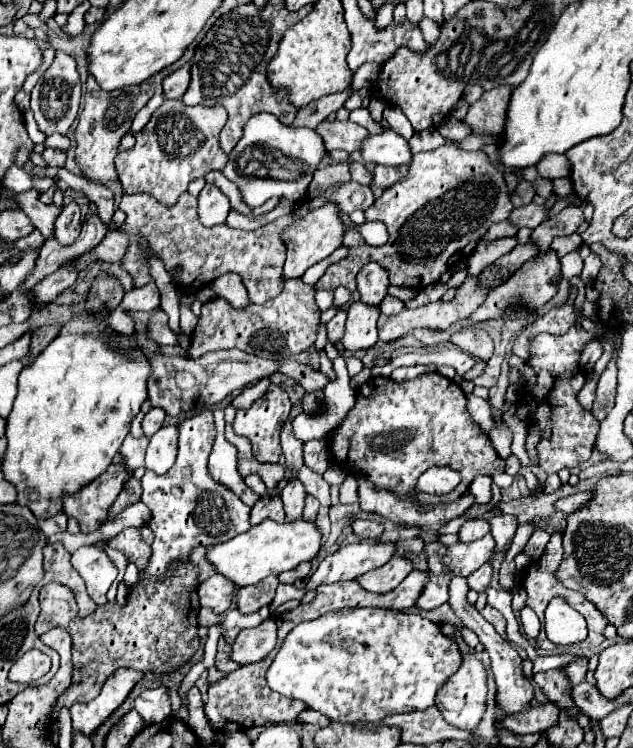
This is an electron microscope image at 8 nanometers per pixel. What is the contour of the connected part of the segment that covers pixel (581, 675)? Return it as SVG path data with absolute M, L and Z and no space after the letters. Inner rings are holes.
M578 656L578 660L574 660L574 662L570 662L568 666L564 666L562 672L566 674L570 686L574 688L576 684L584 682L584 678L586 678L586 672L588 672L588 658L586 658L586 656Z

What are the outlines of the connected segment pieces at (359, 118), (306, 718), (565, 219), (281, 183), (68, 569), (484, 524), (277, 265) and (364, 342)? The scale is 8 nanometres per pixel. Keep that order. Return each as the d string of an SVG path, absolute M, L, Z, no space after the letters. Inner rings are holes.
M368 108L352 110L352 112L350 112L350 120L356 122L356 124L360 124L360 126L364 126L364 128L368 128L370 132L384 132L384 126L378 124L378 122L372 118L372 114L368 112Z
M314 710L303 711L297 720L298 722L312 722L312 724L320 724L320 726L326 726L326 724L328 724L328 718L324 718L324 714L314 712Z
M578 206L564 208L558 216L544 220L538 228L534 228L532 238L538 242L540 252L550 248L550 242L554 236L568 236L578 230L578 226L584 222L584 214Z
M262 112L254 114L246 122L240 142L230 152L224 176L238 184L248 206L260 206L268 198L280 196L294 202L306 194L308 184L312 182L312 176L324 156L326 146L316 130L284 126L276 116Z
M56 542L56 544L48 544L44 548L44 558L46 558L46 576L44 576L42 582L38 582L36 588L40 590L44 584L50 584L50 582L66 584L74 592L79 608L78 615L83 618L88 616L88 614L92 614L92 610L96 608L96 604L86 594L84 580L80 578L80 574L76 572L76 568L72 568L70 552L60 542Z
M472 518L466 520L458 532L460 542L474 542L490 532L490 522L486 518Z
M188 192L178 198L178 202L172 208L162 206L152 198L150 194L134 194L134 196L122 196L122 202L118 206L126 212L126 234L130 236L130 246L122 258L124 268L134 276L134 286L144 286L150 282L150 272L144 260L142 250L136 244L136 234L144 234L150 242L150 248L164 260L166 270L172 272L174 266L180 266L178 270L178 282L180 288L186 292L194 292L202 288L202 284L208 284L216 280L218 276L226 272L236 272L242 276L242 282L248 290L248 296L256 304L264 304L266 300L274 298L284 288L284 260L286 260L286 246L282 240L282 234L286 226L300 220L296 210L300 206L294 206L294 210L266 226L254 232L234 230L228 224L218 226L204 226L198 220L198 198L190 196Z
M364 302L350 304L346 332L342 336L344 348L356 352L374 346L378 340L378 330L376 330L378 318L380 318L380 308L368 306Z

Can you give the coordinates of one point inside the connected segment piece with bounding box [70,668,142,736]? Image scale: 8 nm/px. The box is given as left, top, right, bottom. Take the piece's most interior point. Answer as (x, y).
(86, 716)

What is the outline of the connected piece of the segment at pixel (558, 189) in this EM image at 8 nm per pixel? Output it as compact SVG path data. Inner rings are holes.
M556 178L556 180L552 180L552 184L554 184L556 196L566 196L572 192L572 180L570 178Z

